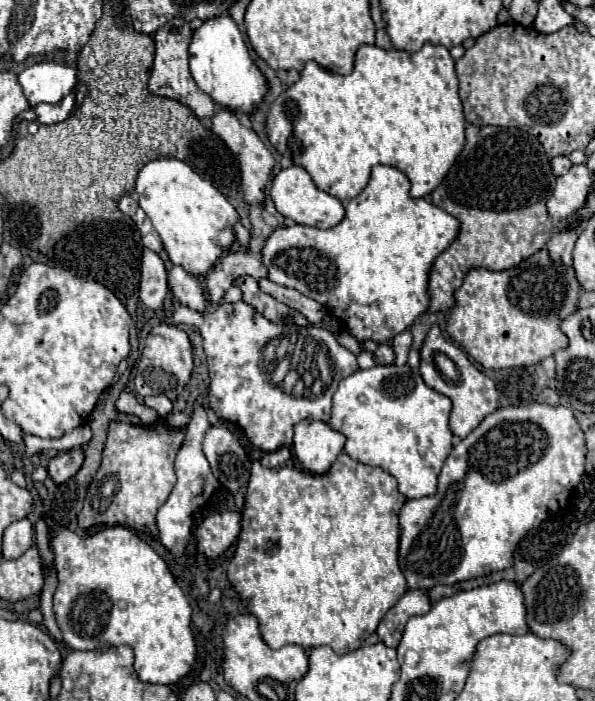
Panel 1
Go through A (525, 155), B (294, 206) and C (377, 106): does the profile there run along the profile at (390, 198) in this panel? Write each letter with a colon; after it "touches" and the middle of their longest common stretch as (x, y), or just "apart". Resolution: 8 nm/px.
A: touches (444, 250)
B: touches (325, 228)
C: touches (395, 168)

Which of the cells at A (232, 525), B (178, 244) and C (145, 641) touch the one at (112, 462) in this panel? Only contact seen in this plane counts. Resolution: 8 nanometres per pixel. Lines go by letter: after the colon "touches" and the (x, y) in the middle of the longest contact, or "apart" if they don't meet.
A: apart
B: apart
C: touches (127, 528)

